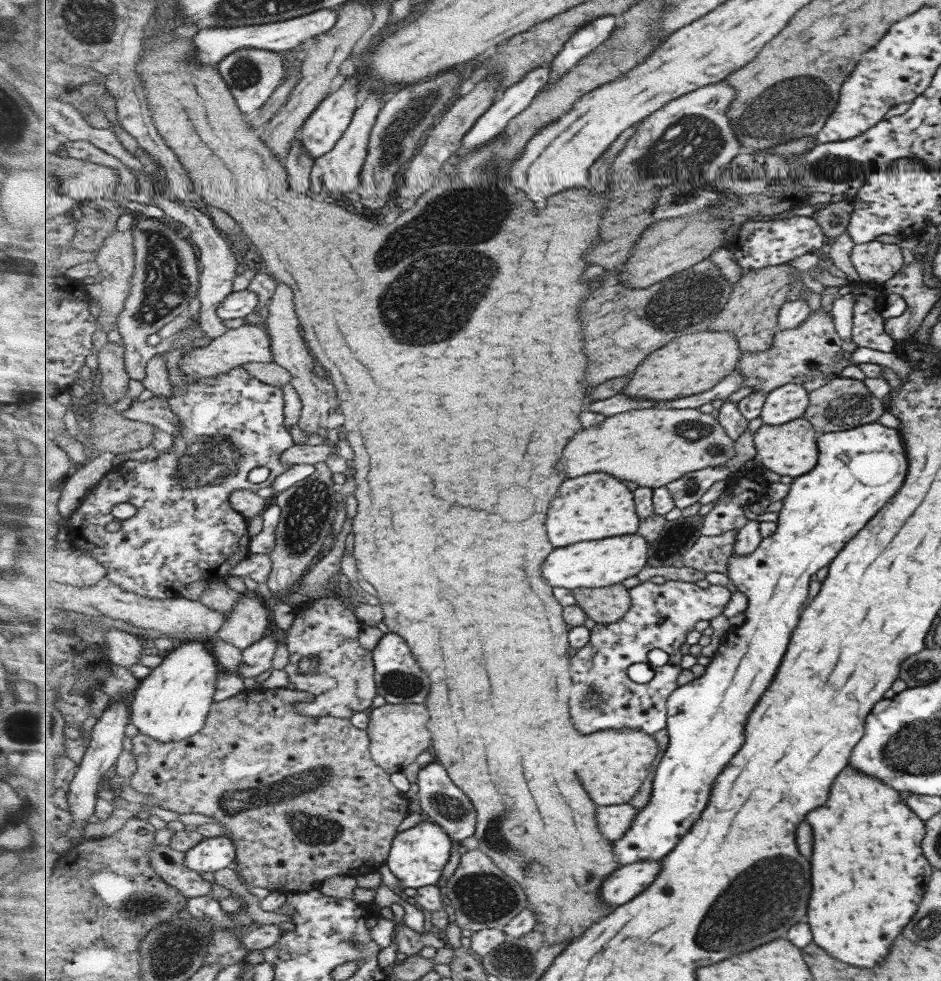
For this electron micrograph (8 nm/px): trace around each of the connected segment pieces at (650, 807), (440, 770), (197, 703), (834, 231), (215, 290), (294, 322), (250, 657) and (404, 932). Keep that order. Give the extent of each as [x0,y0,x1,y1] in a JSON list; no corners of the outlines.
[[613,421,908,866],[417,763,478,842],[131,638,223,742],[809,199,853,241],[155,192,242,341],[266,281,340,434],[237,628,285,678],[393,922,445,957]]

